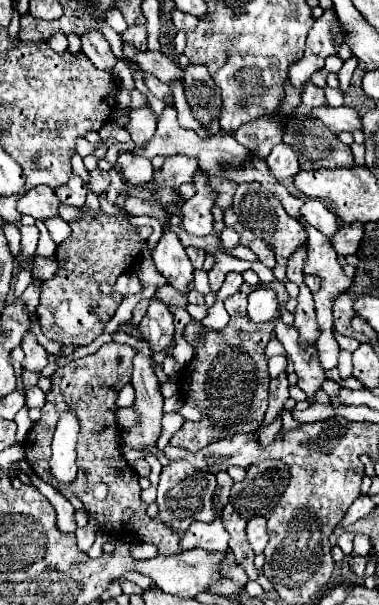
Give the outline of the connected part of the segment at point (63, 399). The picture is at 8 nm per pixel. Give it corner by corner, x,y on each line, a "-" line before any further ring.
110,342
102,346
96,354
74,360
58,368
52,378
52,388
46,394
46,406
42,408
42,418
30,428
24,440
24,454
26,462
34,470
36,476
50,482
52,486
62,486
54,480
50,472
50,444
56,430
56,422
60,420
60,414
66,410
74,410
80,422
80,434
76,442
76,466
78,474
76,478
66,486
70,488
76,498
84,504
84,508
90,512
90,516
98,522
98,528
108,534
116,534
124,538
128,544
142,542
142,544
154,544
160,554
180,554
180,536
166,524
150,518
146,514
146,502
140,498
140,484
138,474
134,468
124,460
118,436
120,426
116,418
116,398
124,384
130,382
132,376
132,346

